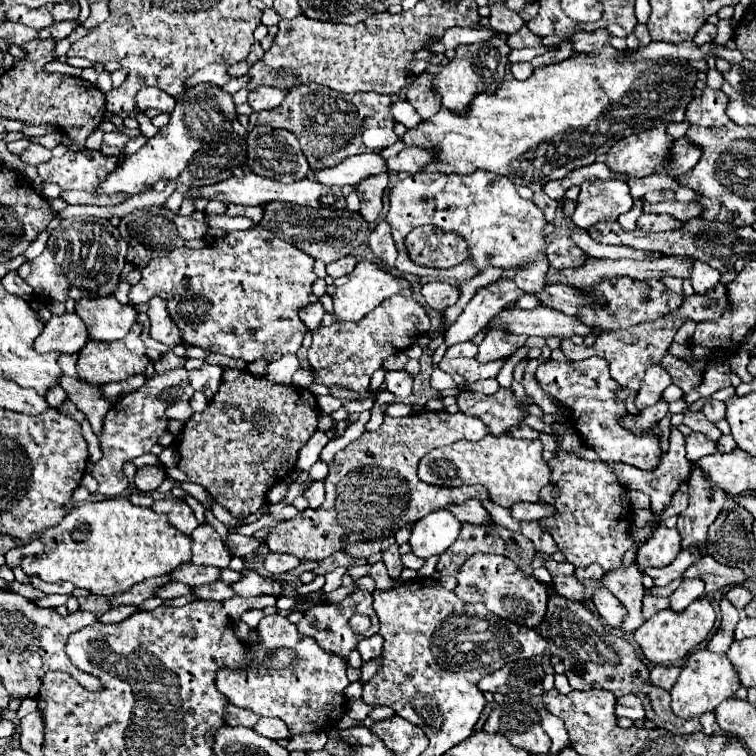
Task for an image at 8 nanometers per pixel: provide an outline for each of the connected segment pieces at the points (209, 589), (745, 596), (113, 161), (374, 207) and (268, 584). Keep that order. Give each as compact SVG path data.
M222 580L206 584L206 586L196 586L196 588L192 588L192 594L200 600L216 600L216 602L222 602L222 600L234 596L234 592L230 590L230 584L226 584Z
M732 586L726 594L724 594L724 598L728 600L728 602L732 602L738 610L742 610L750 600L752 600L752 594L746 590L746 588L742 588L742 586Z
M98 150L72 152L62 158L52 158L38 166L38 176L44 182L54 182L62 190L92 192L118 166L118 158L106 158Z
M388 174L370 176L368 180L362 180L356 184L356 192L360 196L360 214L364 220L374 222L382 210L382 194L388 184Z
M252 570L242 572L242 578L238 582L234 582L232 590L238 596L260 596L260 594L274 594L280 596L280 582L272 580L272 578L264 578Z

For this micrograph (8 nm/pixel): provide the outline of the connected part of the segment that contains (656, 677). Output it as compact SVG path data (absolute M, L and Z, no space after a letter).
M654 666L650 670L650 682L658 688L664 688L664 690L670 690L672 684L676 682L680 674L680 668L678 666Z

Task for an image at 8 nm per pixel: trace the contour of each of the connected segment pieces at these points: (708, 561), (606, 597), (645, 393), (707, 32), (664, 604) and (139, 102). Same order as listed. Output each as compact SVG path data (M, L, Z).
M704 556L700 562L692 564L684 578L700 578L706 584L706 594L714 594L716 590L724 590L726 586L740 584L744 580L744 574L738 568L730 568L724 564L718 564L712 556Z
M598 588L594 590L590 600L594 602L604 624L608 624L610 628L620 628L624 618L624 606L620 604L620 600L616 600L616 596L612 596L606 588Z
M650 366L648 372L644 374L644 380L642 380L640 390L638 390L638 394L636 394L636 400L634 400L634 406L636 406L638 410L644 410L644 408L648 408L648 406L654 406L654 404L660 400L662 392L664 392L670 384L672 384L672 376L670 376L664 368L660 368L660 366Z
M704 24L704 26L696 32L694 42L696 42L696 44L708 44L708 42L712 42L714 38L716 38L716 26L714 26L714 24Z
M646 594L646 596L644 596L642 614L644 614L644 618L648 620L652 614L656 614L656 612L660 612L660 610L666 610L668 606L670 606L670 600L668 600L668 598L658 598L658 596Z
M142 88L136 94L136 108L138 110L148 110L148 108L160 108L162 112L172 112L176 100L162 92L160 88Z

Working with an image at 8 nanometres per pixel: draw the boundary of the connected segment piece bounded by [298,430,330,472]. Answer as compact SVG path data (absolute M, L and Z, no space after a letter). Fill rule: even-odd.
M318 430L318 432L312 434L312 438L304 444L304 448L300 448L300 452L298 452L298 466L300 466L304 472L308 472L310 466L312 466L314 462L318 462L318 456L320 456L322 448L328 444L328 440L330 440L330 438L326 436L326 432Z

